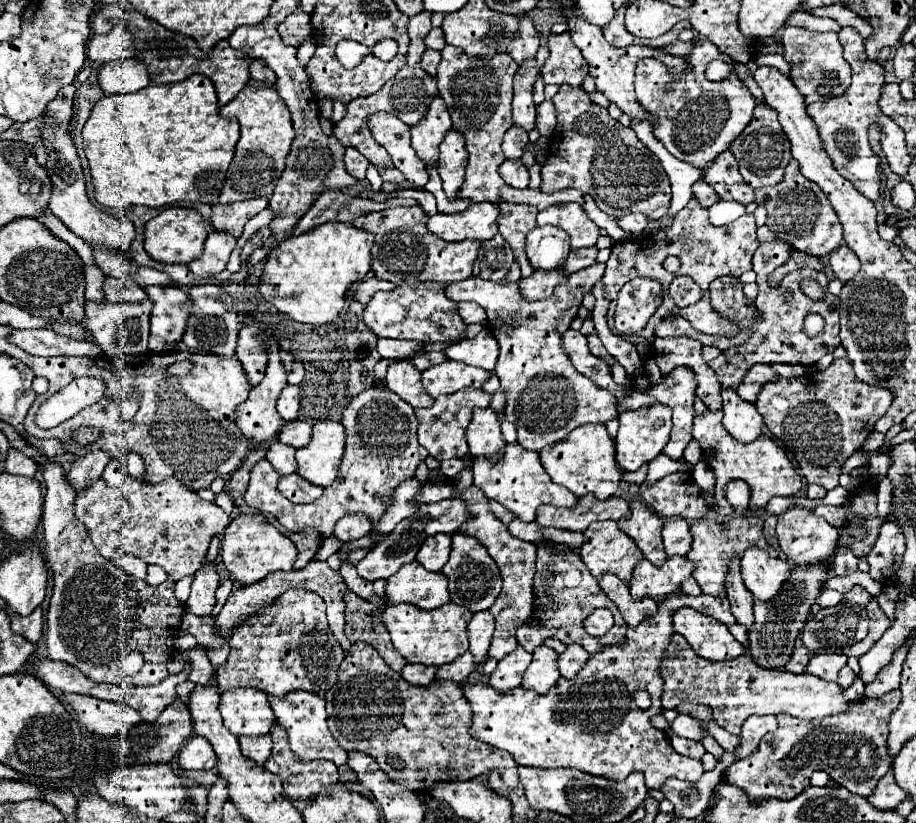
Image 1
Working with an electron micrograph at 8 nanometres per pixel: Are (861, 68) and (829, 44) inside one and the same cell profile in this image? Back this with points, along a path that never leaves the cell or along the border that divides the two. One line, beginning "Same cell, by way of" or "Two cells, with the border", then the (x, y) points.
Two cells, with the border (807, 106), (814, 102), (826, 101), (830, 98), (841, 96), (850, 87), (851, 68), (844, 58), (838, 34)

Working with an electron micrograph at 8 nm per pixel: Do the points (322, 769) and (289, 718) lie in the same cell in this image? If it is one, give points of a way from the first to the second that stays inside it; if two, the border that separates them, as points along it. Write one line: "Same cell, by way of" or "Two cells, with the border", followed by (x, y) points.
Two cells, with the border (276, 722), (287, 730), (287, 739), (290, 741), (291, 751), (300, 760), (304, 762), (321, 759), (331, 761)

